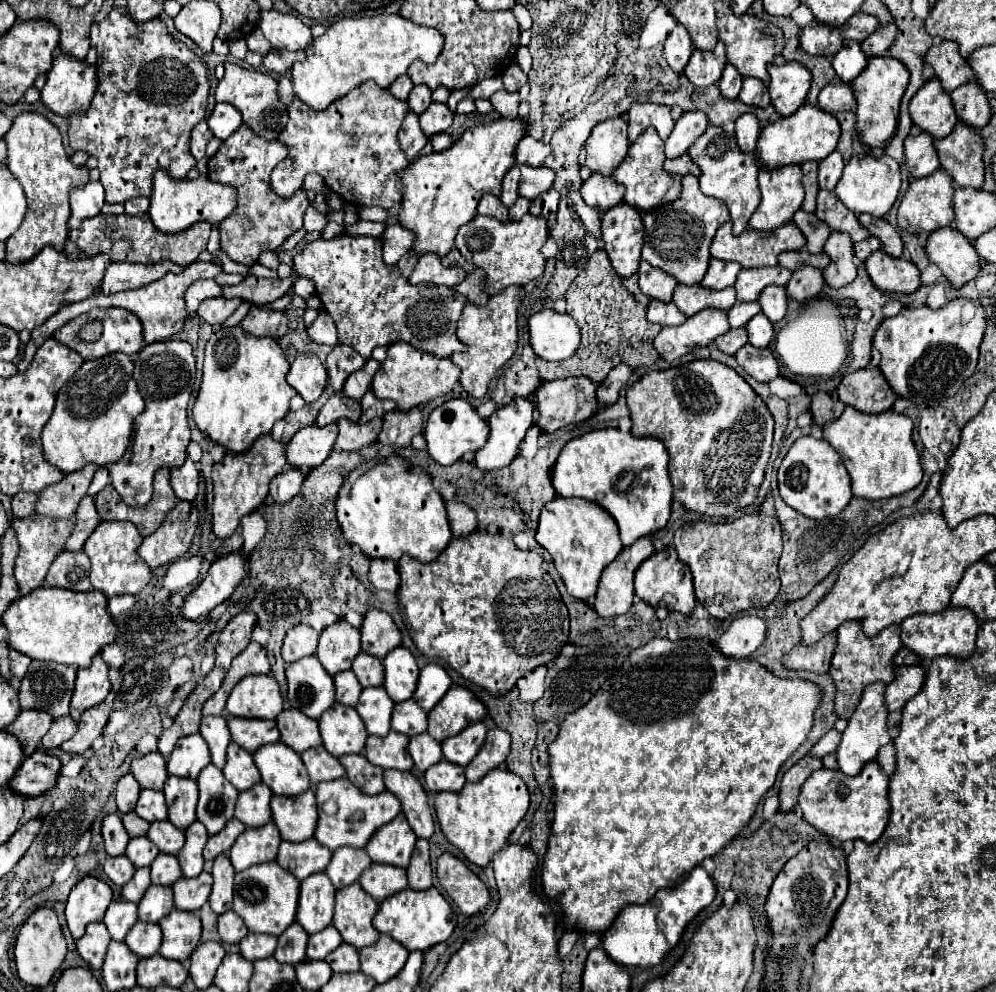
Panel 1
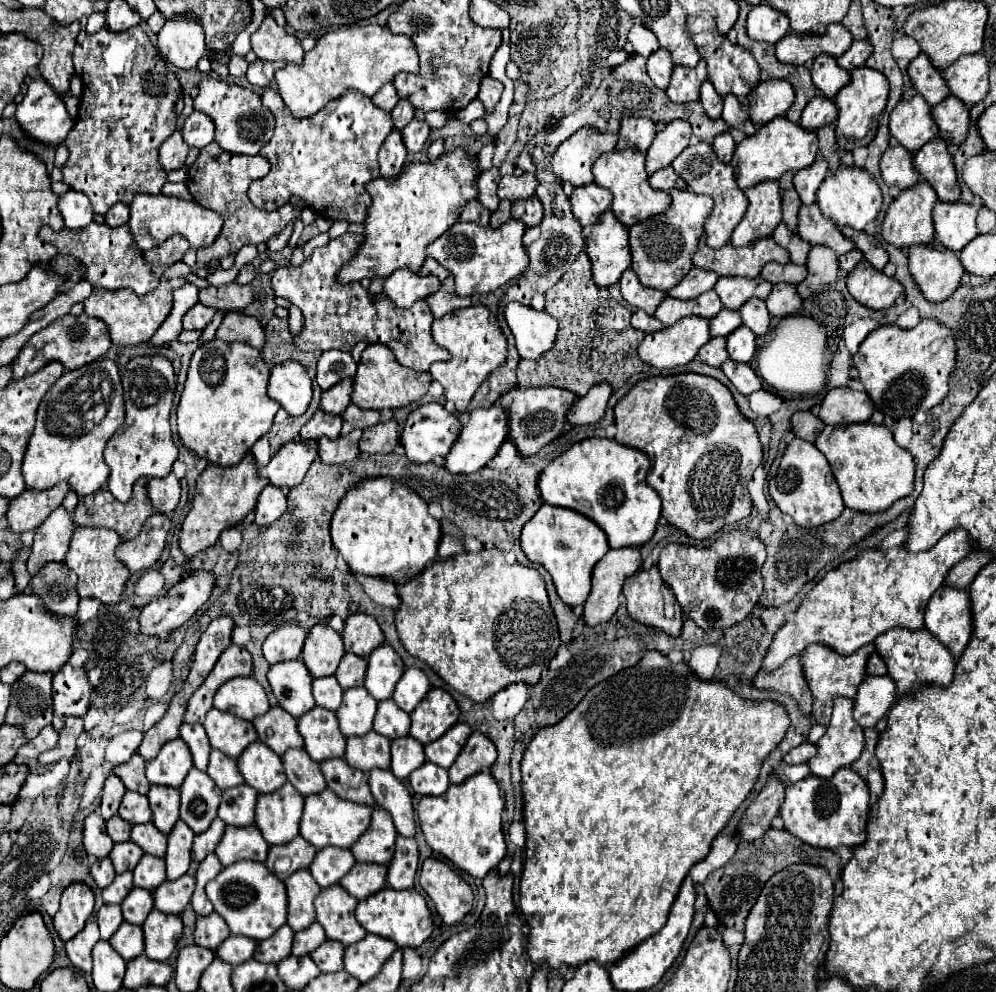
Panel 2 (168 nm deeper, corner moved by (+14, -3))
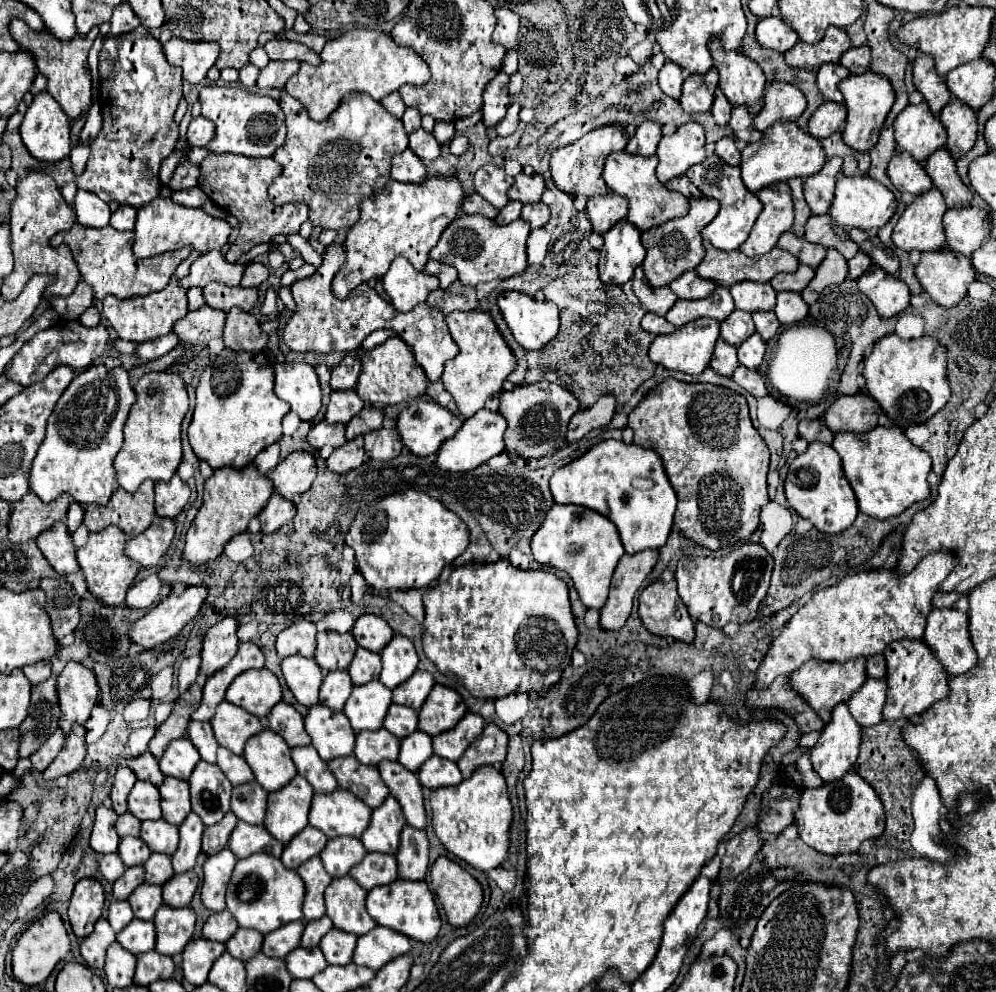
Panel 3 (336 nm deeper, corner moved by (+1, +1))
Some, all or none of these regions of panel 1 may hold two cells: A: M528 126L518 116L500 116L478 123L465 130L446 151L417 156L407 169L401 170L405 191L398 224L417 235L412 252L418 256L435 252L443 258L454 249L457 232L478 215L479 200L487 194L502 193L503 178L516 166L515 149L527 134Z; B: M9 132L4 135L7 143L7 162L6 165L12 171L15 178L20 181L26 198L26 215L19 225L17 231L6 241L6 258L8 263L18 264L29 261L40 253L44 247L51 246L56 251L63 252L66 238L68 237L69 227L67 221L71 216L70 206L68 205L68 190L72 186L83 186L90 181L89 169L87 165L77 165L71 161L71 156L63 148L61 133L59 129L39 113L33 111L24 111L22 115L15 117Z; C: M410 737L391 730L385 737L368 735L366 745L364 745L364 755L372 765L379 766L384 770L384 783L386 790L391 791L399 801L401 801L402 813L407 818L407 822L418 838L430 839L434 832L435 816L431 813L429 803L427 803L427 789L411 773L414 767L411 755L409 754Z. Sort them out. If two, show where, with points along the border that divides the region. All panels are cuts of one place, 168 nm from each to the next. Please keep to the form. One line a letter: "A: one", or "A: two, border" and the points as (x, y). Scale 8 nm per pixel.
A: one
B: one
C: two, border (384, 770), (387, 768), (397, 768), (410, 772)

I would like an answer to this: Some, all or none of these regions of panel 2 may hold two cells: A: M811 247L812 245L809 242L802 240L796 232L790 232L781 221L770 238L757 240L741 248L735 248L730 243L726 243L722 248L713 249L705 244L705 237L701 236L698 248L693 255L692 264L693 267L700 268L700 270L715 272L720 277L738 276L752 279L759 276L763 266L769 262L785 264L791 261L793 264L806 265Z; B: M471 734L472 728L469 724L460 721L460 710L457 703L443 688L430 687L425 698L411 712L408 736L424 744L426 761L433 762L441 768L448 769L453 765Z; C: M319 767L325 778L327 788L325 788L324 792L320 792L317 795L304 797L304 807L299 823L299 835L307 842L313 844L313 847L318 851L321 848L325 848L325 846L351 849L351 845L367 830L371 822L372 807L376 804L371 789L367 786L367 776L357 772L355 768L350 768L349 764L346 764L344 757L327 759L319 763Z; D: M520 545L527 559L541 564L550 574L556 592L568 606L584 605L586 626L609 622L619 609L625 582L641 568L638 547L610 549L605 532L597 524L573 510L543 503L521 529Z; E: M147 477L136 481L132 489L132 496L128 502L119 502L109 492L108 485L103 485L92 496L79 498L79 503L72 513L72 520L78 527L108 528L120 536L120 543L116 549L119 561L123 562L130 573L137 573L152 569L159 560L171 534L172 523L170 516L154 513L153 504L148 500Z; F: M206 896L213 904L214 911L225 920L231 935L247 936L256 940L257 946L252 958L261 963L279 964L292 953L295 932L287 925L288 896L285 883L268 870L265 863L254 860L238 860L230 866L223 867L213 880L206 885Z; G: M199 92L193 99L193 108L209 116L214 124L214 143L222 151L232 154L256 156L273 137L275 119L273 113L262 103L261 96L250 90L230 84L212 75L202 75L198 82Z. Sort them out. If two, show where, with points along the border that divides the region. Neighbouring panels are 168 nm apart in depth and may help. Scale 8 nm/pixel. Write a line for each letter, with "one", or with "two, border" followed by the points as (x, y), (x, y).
A: two, border (770, 238), (784, 249), (790, 260)
B: two, border (459, 721), (457, 720), (442, 735), (424, 745)
C: two, border (327, 788), (332, 789), (345, 799), (372, 806)
D: two, border (610, 549), (593, 567), (590, 591), (584, 605)
E: two, border (154, 513), (142, 524), (140, 531), (135, 537), (120, 541)
F: two, border (285, 922), (270, 936), (257, 942)
G: one

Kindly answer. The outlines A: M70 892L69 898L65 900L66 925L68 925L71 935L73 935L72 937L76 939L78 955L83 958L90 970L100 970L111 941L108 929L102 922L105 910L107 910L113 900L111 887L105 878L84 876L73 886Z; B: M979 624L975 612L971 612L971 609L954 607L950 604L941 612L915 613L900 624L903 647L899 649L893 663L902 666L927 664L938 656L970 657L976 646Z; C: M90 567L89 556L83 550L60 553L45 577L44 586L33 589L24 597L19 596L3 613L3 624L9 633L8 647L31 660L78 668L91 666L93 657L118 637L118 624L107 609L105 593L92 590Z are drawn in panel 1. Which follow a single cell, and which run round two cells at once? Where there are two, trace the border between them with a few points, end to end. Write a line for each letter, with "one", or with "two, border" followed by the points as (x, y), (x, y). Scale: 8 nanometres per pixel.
A: two, border (101, 922), (91, 922), (85, 928), (84, 933), (76, 940)
B: two, border (903, 646), (910, 648), (923, 662)
C: two, border (44, 586), (58, 586), (78, 591), (92, 590)

